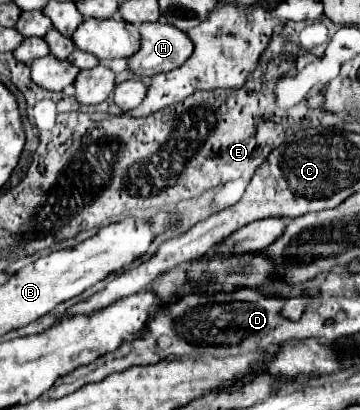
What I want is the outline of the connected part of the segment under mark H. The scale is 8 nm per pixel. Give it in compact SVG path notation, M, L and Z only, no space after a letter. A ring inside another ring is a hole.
M166 21L142 23L140 51L128 59L128 69L138 77L152 77L156 73L180 67L194 51L190 37Z

